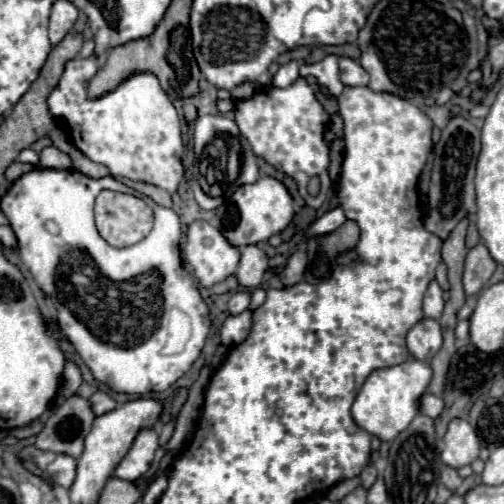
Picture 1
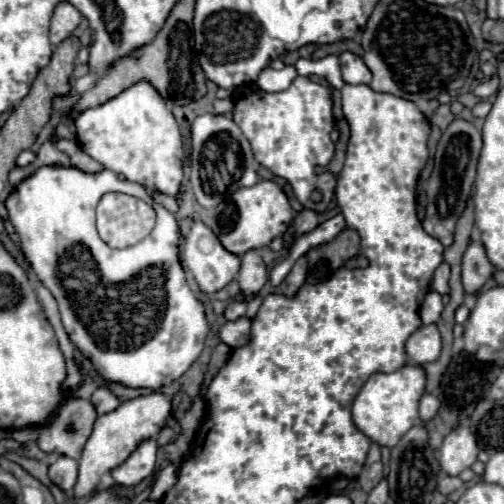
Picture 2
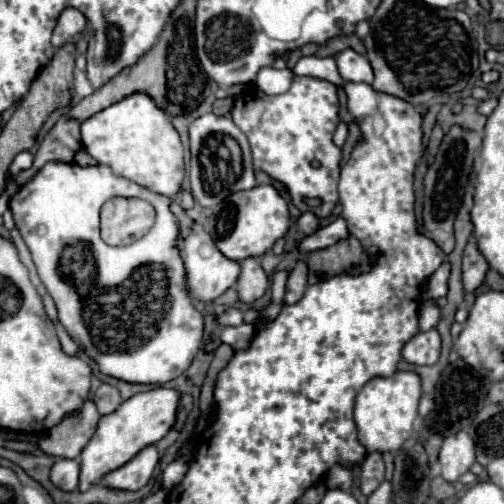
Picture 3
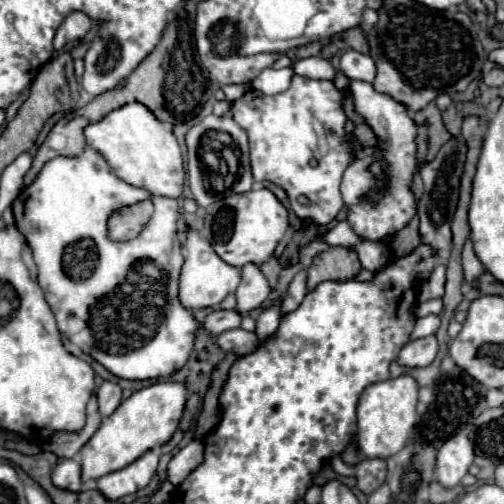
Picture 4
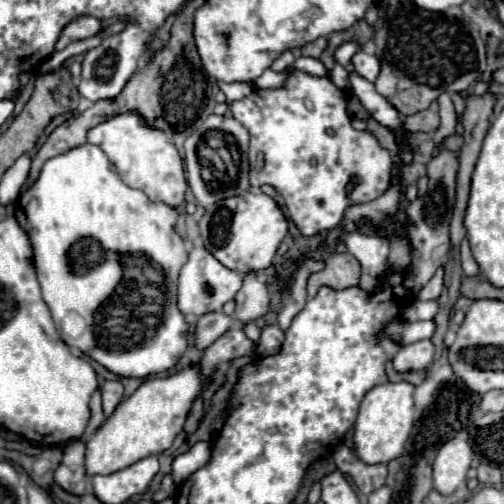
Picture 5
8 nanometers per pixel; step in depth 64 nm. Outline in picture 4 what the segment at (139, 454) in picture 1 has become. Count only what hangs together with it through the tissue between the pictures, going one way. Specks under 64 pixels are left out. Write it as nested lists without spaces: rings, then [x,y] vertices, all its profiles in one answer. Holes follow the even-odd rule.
[[[148,450],[144,456],[140,456],[130,466],[98,478],[96,490],[108,500],[118,500],[122,496],[138,492],[140,488],[146,488],[158,468],[158,454],[156,452],[158,450]]]

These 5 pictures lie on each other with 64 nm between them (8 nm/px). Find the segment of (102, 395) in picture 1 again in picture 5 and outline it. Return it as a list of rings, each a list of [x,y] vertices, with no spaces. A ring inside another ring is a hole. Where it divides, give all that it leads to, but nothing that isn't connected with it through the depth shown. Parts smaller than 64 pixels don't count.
[[[108,380],[102,386],[102,406],[104,406],[104,414],[110,416],[114,412],[114,408],[120,404],[124,394],[124,386],[118,380]]]

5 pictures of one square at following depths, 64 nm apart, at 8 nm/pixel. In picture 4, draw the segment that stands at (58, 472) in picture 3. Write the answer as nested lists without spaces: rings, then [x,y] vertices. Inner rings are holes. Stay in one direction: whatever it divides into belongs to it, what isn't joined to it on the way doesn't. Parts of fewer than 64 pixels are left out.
[[[60,460],[56,470],[52,472],[52,482],[58,488],[80,492],[82,490],[82,478],[80,478],[80,462],[78,460]]]

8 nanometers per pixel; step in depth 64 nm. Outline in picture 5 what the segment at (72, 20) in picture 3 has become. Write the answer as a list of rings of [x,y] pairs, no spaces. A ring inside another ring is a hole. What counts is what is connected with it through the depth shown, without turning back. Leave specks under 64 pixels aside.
[[[80,16],[76,18],[72,24],[68,24],[56,44],[56,50],[64,50],[70,42],[76,40],[84,40],[84,38],[92,38],[102,30],[102,22],[98,18],[92,16]]]

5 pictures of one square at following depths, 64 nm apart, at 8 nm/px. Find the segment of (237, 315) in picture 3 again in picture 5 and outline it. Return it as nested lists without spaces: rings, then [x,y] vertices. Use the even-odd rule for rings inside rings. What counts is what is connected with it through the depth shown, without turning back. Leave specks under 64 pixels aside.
[[[210,312],[208,316],[200,316],[194,330],[194,346],[198,350],[206,350],[232,326],[232,322],[232,316],[226,316],[222,312]]]

